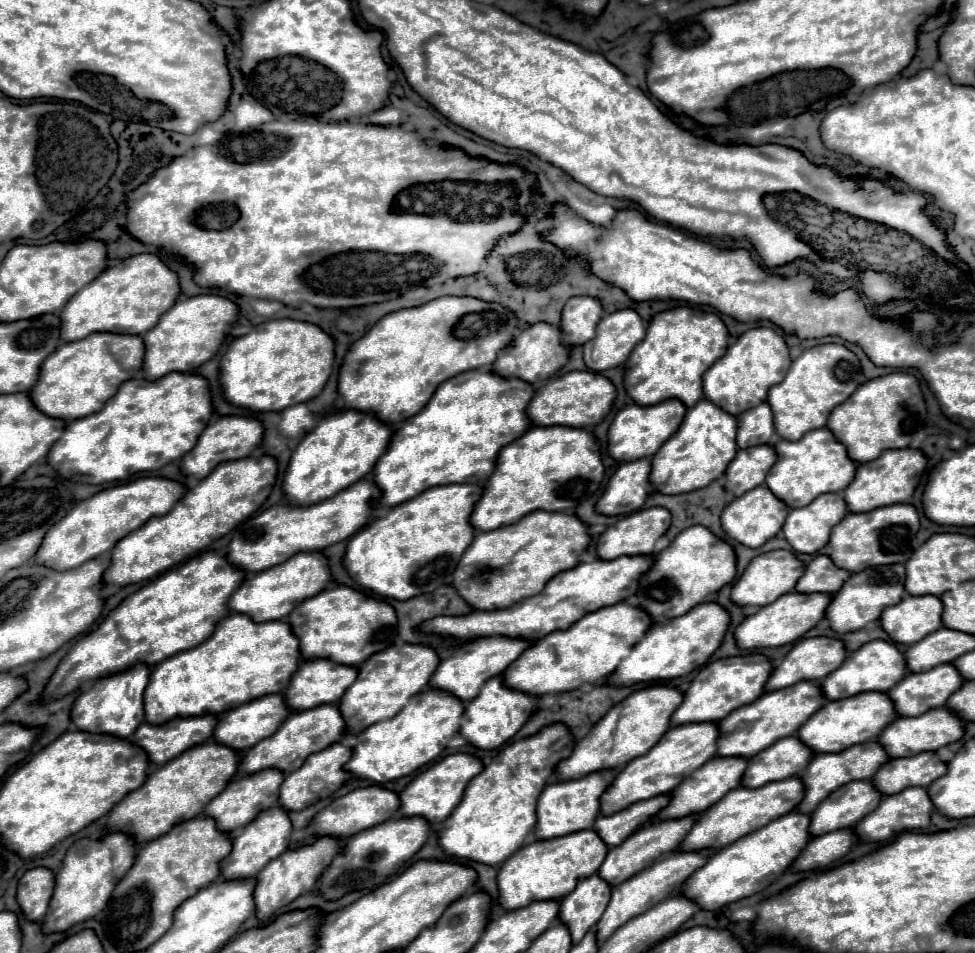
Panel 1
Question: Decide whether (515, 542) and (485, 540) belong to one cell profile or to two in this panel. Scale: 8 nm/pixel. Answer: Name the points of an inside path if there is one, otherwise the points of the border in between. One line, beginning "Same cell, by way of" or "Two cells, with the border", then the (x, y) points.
Same cell, by way of (499, 536)

